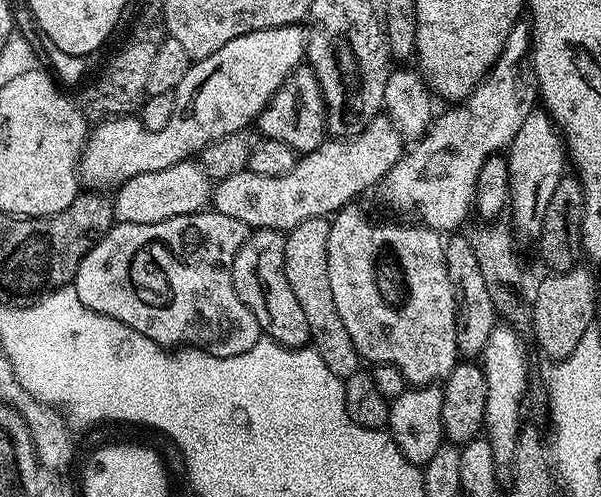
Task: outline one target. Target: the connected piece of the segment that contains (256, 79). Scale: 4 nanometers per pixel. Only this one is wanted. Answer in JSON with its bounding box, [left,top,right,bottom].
[79,25,307,189]

